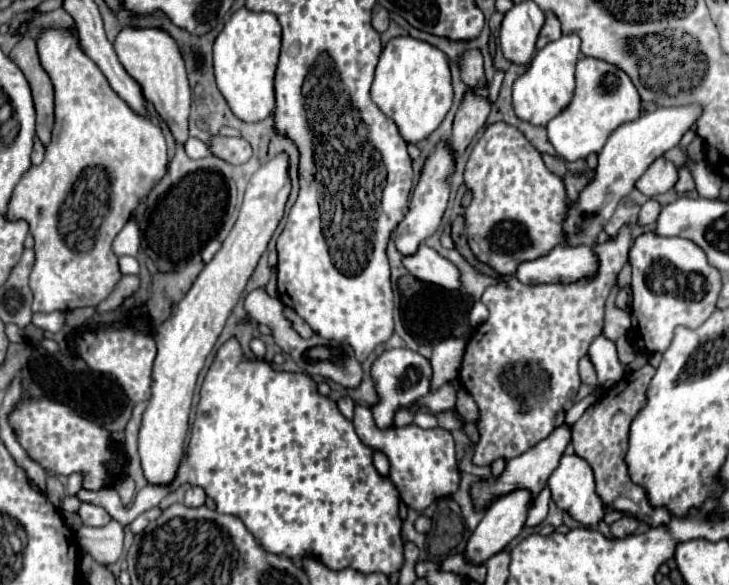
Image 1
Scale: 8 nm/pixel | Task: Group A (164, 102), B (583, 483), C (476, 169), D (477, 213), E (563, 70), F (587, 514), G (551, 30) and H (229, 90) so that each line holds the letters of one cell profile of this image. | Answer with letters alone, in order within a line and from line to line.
A
B F
C D
E
G
H

